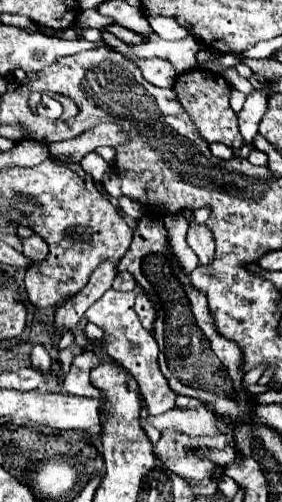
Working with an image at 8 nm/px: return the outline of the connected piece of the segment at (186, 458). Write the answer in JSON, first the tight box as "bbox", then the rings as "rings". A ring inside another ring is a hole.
{"bbox":[153,430,227,480],"rings":[[[163,430],[159,442],[153,446],[155,458],[159,458],[167,470],[175,472],[183,480],[201,480],[211,474],[215,462],[195,456],[197,450],[223,450],[227,438],[217,436],[187,436],[175,430]]]}

